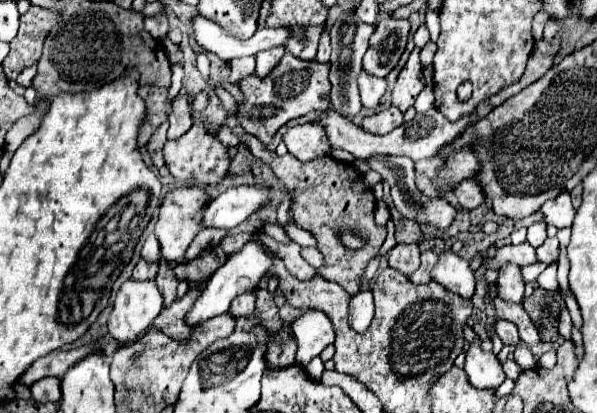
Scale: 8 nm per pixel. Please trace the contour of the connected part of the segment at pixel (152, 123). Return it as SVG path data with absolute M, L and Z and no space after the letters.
M144 86L138 88L138 96L146 102L146 116L142 120L142 126L138 130L138 148L144 148L154 130L168 120L170 112L170 100L168 100L168 90L156 88L156 90L144 90Z

